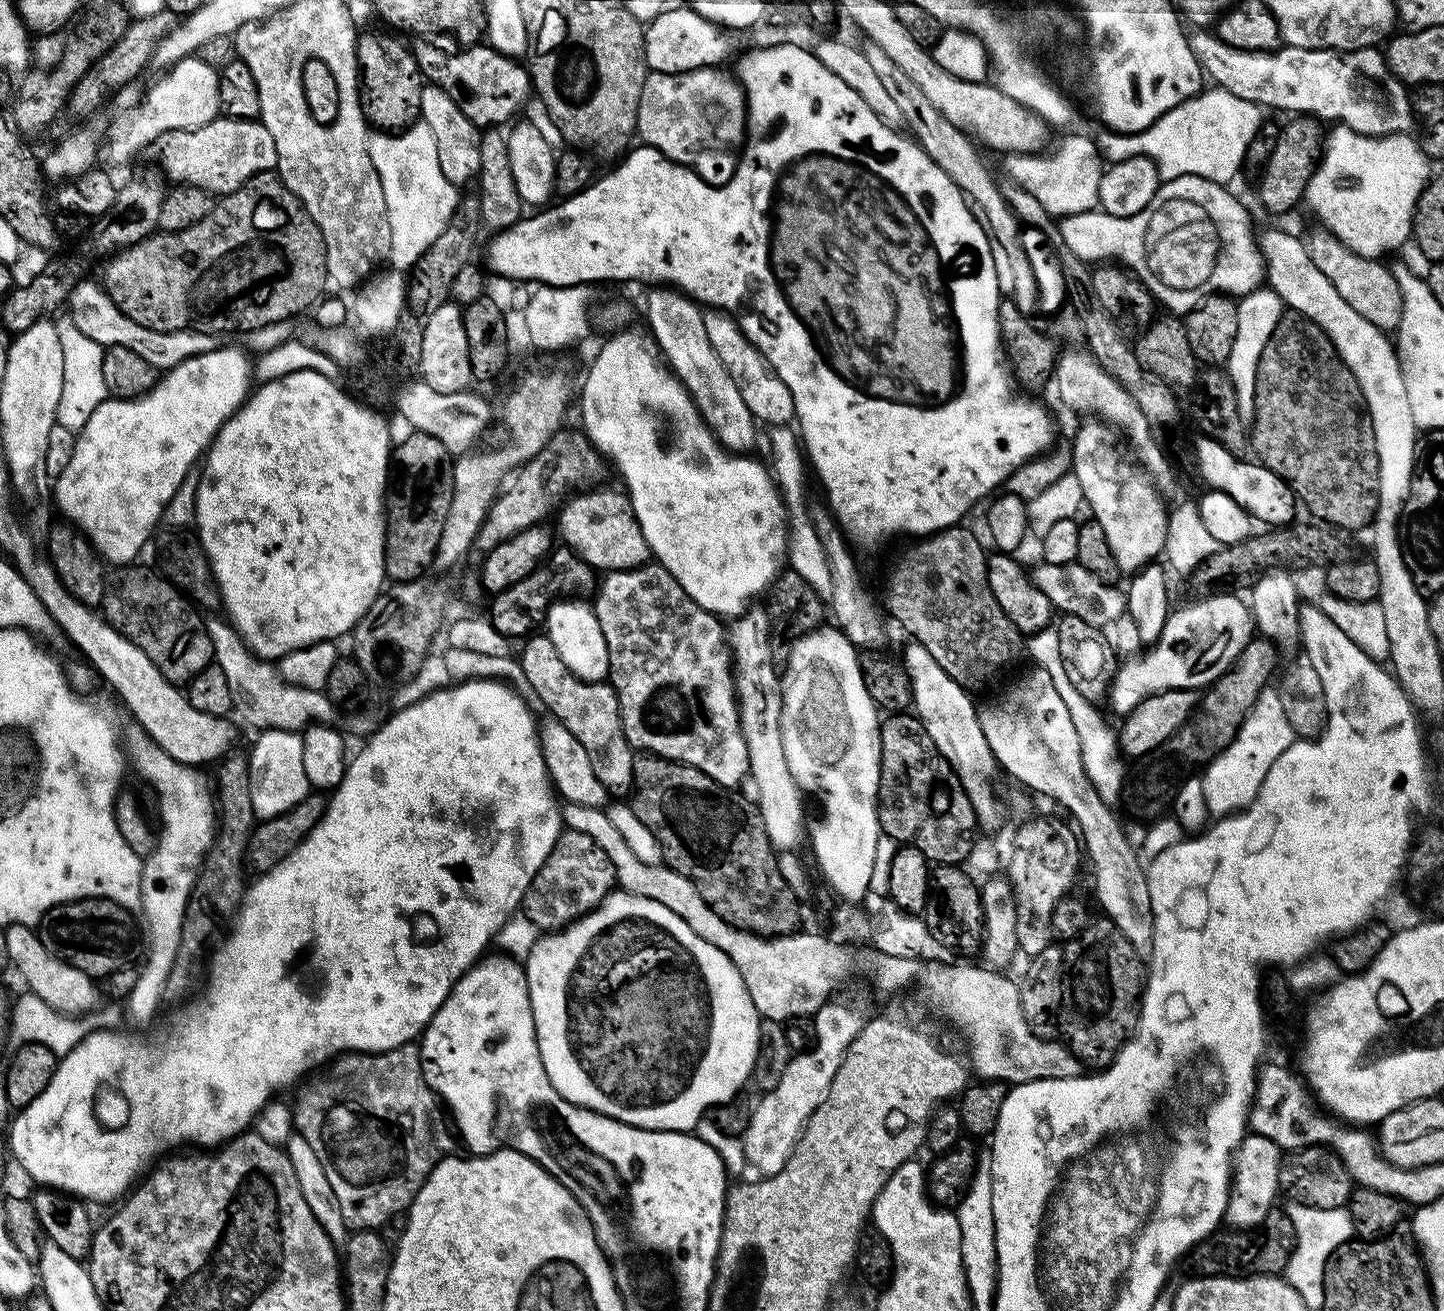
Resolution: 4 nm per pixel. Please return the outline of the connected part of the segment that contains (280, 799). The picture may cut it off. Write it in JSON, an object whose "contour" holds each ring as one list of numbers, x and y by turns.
{"contour":[[269,728,259,733,256,745,250,751,250,768,254,773,251,781,252,811,260,820,268,820,271,816,281,816,289,812,293,806,300,804,310,795,310,785,306,774,306,766,303,765,302,752,304,750,304,737,299,731,286,728]]}

